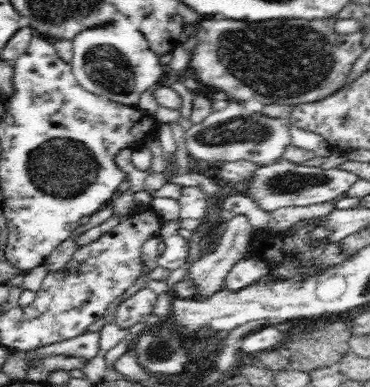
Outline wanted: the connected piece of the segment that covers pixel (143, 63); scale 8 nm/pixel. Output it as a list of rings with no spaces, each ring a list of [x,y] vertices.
[[[114,25],[88,29],[76,35],[72,43],[74,53],[70,66],[74,77],[85,91],[93,95],[98,95],[106,100],[120,103],[124,106],[138,108],[142,93],[150,89],[152,85],[156,85],[164,77],[164,64],[162,64],[160,56],[155,51],[152,51],[150,44],[140,31],[134,31],[134,27],[132,27],[132,31],[130,31],[130,27],[118,29]]]

